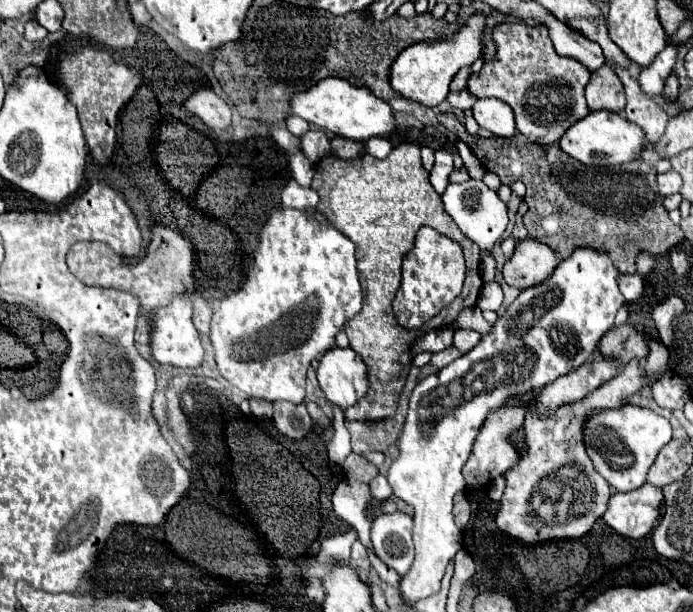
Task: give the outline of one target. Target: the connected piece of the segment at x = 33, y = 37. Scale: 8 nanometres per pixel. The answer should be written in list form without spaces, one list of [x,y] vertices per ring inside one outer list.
[[[28,20],[24,26],[26,26],[24,36],[26,36],[26,40],[30,40],[30,42],[40,42],[40,40],[48,34],[36,20]]]

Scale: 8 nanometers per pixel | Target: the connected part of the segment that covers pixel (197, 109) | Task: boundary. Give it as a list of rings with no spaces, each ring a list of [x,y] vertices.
[[[212,88],[196,90],[184,106],[212,130],[226,130],[230,126],[232,110]]]

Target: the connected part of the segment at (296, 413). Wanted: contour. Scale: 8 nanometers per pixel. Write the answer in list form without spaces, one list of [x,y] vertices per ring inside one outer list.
[[[274,402],[274,422],[280,434],[302,440],[314,426],[308,410],[304,404],[292,404],[292,402]]]

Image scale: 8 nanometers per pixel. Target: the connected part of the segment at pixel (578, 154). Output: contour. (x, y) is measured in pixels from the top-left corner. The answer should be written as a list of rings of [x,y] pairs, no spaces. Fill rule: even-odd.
[[[598,110],[590,112],[586,118],[572,124],[572,128],[568,128],[568,132],[560,138],[558,144],[574,160],[580,160],[584,164],[606,166],[606,164],[624,164],[636,160],[644,150],[644,142],[646,142],[644,132],[640,132],[636,124],[630,124],[628,120],[624,120],[614,112]]]

